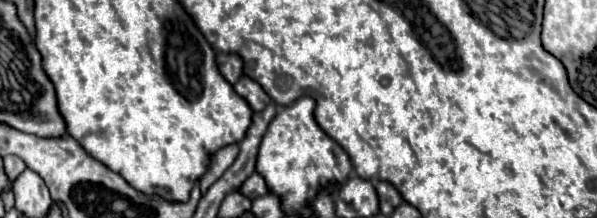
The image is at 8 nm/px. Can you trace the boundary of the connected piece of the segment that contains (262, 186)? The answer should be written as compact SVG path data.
M254 172L252 176L248 176L240 190L242 190L242 194L244 194L244 196L248 196L248 198L252 198L252 200L254 200L254 198L258 198L258 196L262 196L262 194L268 194L266 180L264 180L258 172Z

